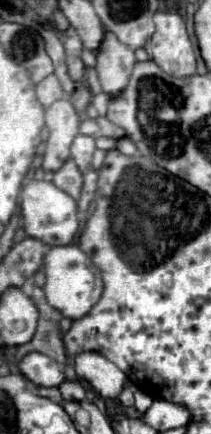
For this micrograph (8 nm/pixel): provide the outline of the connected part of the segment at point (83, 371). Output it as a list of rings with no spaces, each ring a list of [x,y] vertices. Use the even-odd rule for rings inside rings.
[[[100,353],[76,355],[76,373],[80,379],[86,379],[104,399],[116,399],[128,379],[124,371]]]

